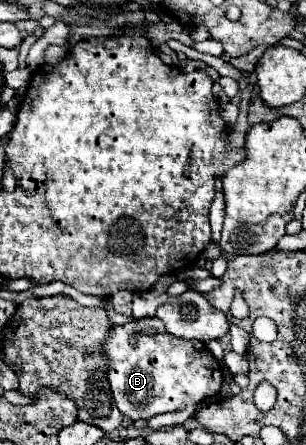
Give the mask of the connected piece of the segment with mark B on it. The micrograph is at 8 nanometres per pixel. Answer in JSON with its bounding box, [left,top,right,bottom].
[104,317,224,421]

